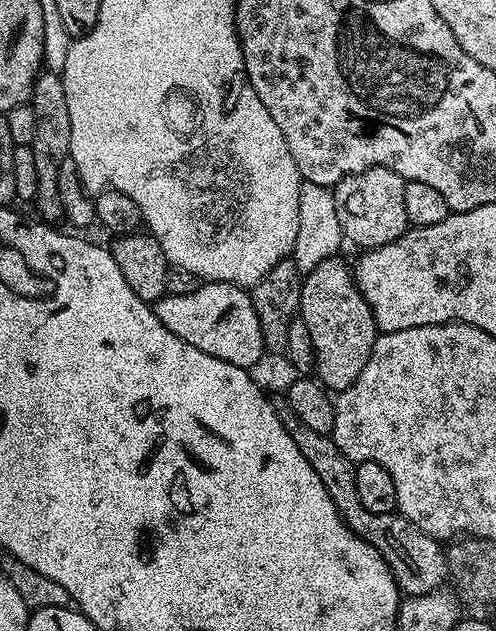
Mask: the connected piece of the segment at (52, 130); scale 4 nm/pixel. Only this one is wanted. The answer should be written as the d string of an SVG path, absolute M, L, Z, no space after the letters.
M43 70L34 83L29 105L36 113L36 133L29 146L36 161L36 206L43 220L58 221L54 219L63 218L58 167L69 159L72 145L72 121L68 117L68 100L64 94L62 76Z

